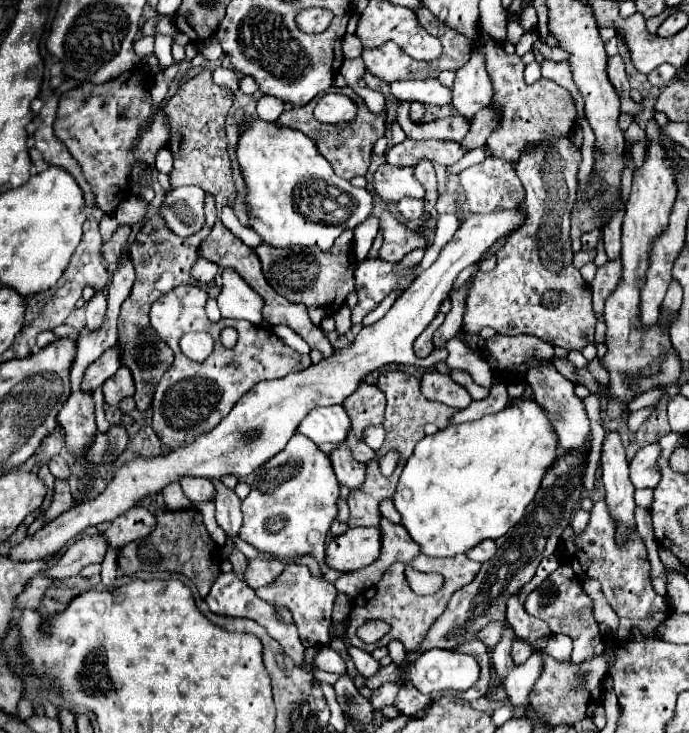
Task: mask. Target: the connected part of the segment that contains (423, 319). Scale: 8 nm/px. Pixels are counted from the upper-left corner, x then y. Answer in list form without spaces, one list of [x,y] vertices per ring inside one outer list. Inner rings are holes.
[[[519,209],[513,211],[495,211],[487,215],[469,215],[463,225],[457,229],[453,239],[441,249],[439,259],[425,269],[415,283],[393,303],[393,307],[387,311],[387,315],[377,321],[375,325],[363,327],[349,347],[335,351],[329,359],[321,359],[321,363],[311,365],[305,371],[291,373],[287,377],[275,379],[275,381],[261,381],[257,383],[247,395],[239,399],[239,403],[231,409],[231,413],[221,419],[221,423],[211,429],[209,433],[203,433],[199,439],[195,439],[189,445],[171,449],[165,455],[157,457],[137,457],[129,463],[125,463],[109,481],[107,489],[97,495],[95,499],[87,499],[47,523],[43,529],[39,529],[35,535],[27,535],[21,543],[11,547],[11,561],[39,561],[49,555],[57,555],[67,543],[77,539],[87,527],[95,527],[103,521],[113,521],[115,517],[129,511],[135,503],[135,493],[139,491],[139,501],[145,497],[153,497],[163,491],[169,483],[177,483],[181,477],[205,477],[205,479],[221,479],[225,475],[235,475],[237,479],[247,477],[257,467],[261,467],[267,459],[277,455],[291,435],[297,431],[303,417],[319,407],[319,405],[337,405],[343,403],[345,397],[349,397],[359,381],[363,377],[383,365],[391,363],[405,363],[415,367],[431,367],[439,361],[445,361],[448,357],[447,349],[434,349],[427,359],[419,359],[413,353],[413,341],[423,333],[423,329],[435,319],[439,313],[441,301],[447,297],[447,293],[453,287],[455,277],[461,269],[475,265],[483,251],[487,251],[501,235],[507,231],[519,227],[523,223],[523,213]]]

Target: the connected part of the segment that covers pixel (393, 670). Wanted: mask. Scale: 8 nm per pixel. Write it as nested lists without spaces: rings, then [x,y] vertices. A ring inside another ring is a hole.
[[[395,663],[381,667],[373,677],[367,679],[367,687],[369,689],[377,689],[379,685],[383,685],[385,681],[399,681],[403,677],[403,667],[395,667]]]

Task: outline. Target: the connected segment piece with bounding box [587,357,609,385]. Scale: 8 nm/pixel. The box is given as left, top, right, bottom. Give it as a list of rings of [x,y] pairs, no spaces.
[[[595,357],[591,363],[589,363],[589,367],[587,367],[589,371],[591,371],[591,375],[599,381],[599,385],[607,385],[607,381],[609,381],[609,373],[603,369],[603,365],[601,365],[601,359],[599,357]]]

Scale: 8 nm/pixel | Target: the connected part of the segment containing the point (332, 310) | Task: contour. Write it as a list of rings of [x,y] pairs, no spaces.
[[[347,229],[337,241],[335,247],[325,253],[319,251],[317,247],[309,247],[309,249],[301,249],[301,247],[285,247],[285,249],[277,249],[271,247],[267,243],[259,245],[255,249],[255,253],[261,259],[263,265],[263,273],[265,279],[269,281],[269,285],[283,295],[285,299],[303,303],[309,311],[309,317],[315,325],[321,323],[323,317],[331,317],[335,315],[345,299],[355,293],[355,267],[357,267],[357,259],[353,255],[353,231]]]

